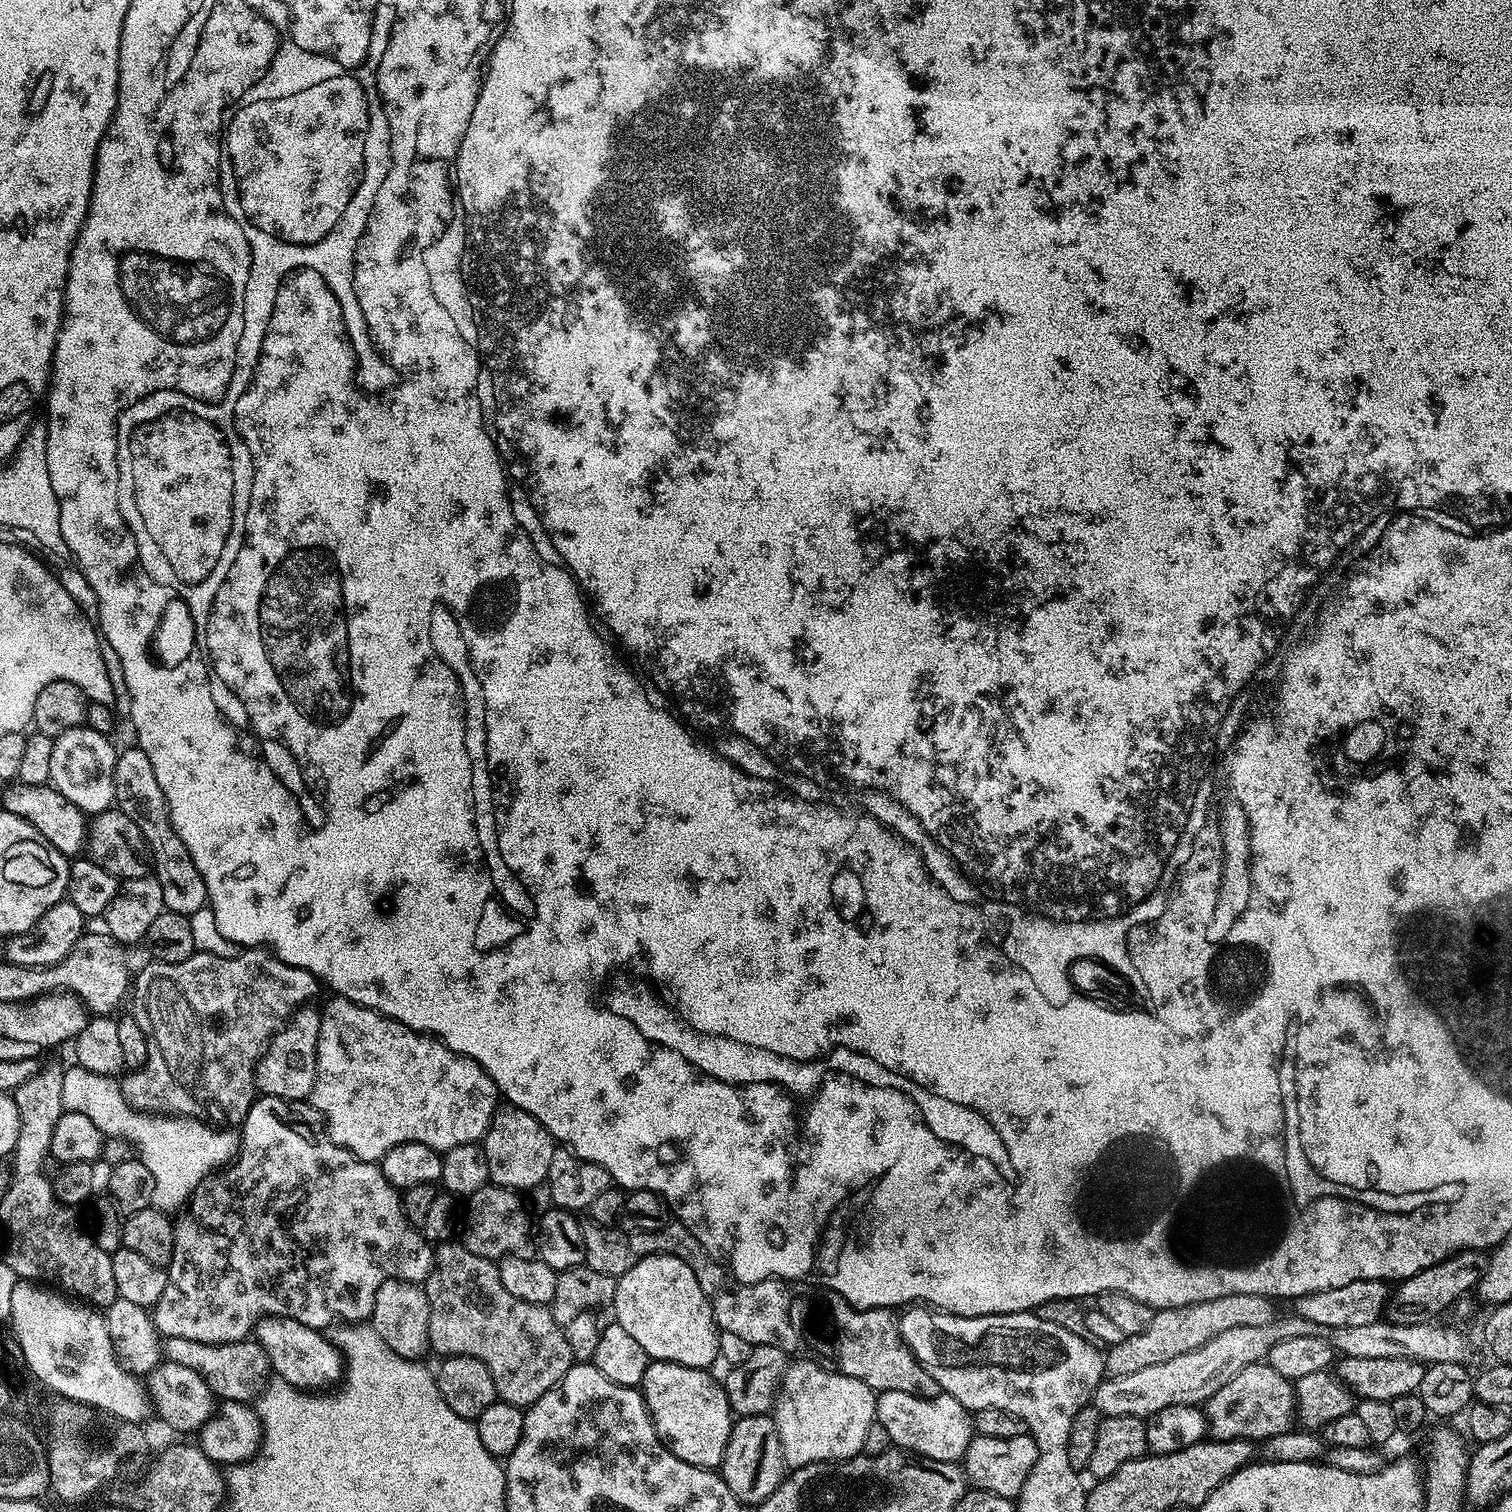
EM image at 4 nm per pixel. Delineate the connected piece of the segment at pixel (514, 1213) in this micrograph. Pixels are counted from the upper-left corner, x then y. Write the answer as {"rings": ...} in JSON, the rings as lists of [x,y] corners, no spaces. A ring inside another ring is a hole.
{"rings":[[[494,1183],[487,1184],[482,1190],[478,1190],[472,1196],[467,1197],[468,1213],[464,1216],[464,1236],[462,1242],[466,1250],[478,1254],[482,1258],[498,1262],[503,1256],[514,1258],[533,1258],[537,1255],[536,1238],[534,1235],[534,1220],[528,1217],[524,1204],[520,1201],[521,1193],[511,1188],[500,1188]]]}

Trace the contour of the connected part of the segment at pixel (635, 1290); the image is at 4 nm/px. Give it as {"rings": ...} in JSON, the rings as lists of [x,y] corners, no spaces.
{"rings":[[[657,1254],[642,1258],[634,1266],[630,1266],[630,1270],[626,1270],[626,1274],[617,1279],[611,1307],[616,1308],[615,1323],[620,1324],[622,1330],[628,1331],[637,1340],[652,1360],[678,1362],[682,1366],[705,1370],[711,1369],[712,1363],[717,1363],[720,1355],[720,1332],[712,1319],[712,1307],[706,1294],[702,1294],[702,1286],[698,1286],[694,1270],[690,1270],[690,1266],[682,1258]]]}

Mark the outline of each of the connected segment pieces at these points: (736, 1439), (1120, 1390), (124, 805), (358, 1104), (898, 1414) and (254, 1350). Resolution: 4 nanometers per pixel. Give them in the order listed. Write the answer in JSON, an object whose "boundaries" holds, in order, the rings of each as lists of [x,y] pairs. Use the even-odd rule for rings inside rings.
{"boundaries":[[[[771,1415],[739,1417],[732,1425],[730,1442],[726,1442],[726,1454],[718,1471],[726,1486],[730,1486],[730,1494],[734,1494],[741,1505],[758,1506],[770,1498],[786,1475],[782,1442],[778,1438],[775,1419]]],[[[1292,1314],[1277,1318],[1266,1326],[1234,1326],[1234,1330],[1225,1330],[1218,1334],[1218,1338],[1210,1338],[1206,1346],[1198,1346],[1198,1350],[1190,1350],[1190,1354],[1178,1354],[1178,1358],[1170,1358],[1166,1362],[1158,1362],[1158,1366],[1146,1366],[1137,1370],[1135,1374],[1122,1374],[1121,1376],[1108,1376],[1101,1380],[1096,1388],[1094,1407],[1100,1411],[1101,1417],[1105,1416],[1139,1416],[1147,1418],[1158,1414],[1158,1410],[1166,1410],[1166,1406],[1186,1406],[1187,1404],[1203,1405],[1234,1374],[1238,1374],[1246,1366],[1259,1364],[1267,1357],[1269,1350],[1282,1338],[1300,1338],[1302,1336],[1315,1336],[1318,1329],[1314,1322],[1303,1320],[1299,1314]]],[[[139,746],[131,747],[125,752],[123,749],[116,757],[114,770],[116,804],[120,811],[125,812],[134,821],[138,830],[142,830],[146,838],[148,848],[152,851],[154,875],[162,886],[165,909],[183,916],[193,916],[208,904],[206,882],[202,882],[202,874],[198,874],[198,866],[194,866],[194,858],[190,858],[186,842],[178,838],[170,822],[166,794],[162,794],[162,786],[158,786],[158,778],[154,775],[154,766],[150,766],[150,758],[146,758],[146,754]]],[[[333,995],[320,1012],[318,1058],[311,1107],[320,1113],[328,1137],[360,1160],[379,1162],[402,1142],[422,1142],[435,1152],[446,1153],[454,1146],[483,1141],[498,1107],[496,1083],[478,1062],[447,1048],[426,1032],[416,1032],[373,1008]]],[[[898,1390],[882,1392],[876,1398],[876,1423],[886,1426],[893,1445],[918,1456],[951,1464],[963,1461],[974,1435],[974,1416],[952,1396],[915,1396]]],[[[167,1337],[162,1344],[162,1356],[167,1363],[186,1366],[194,1370],[210,1386],[213,1397],[225,1400],[252,1402],[270,1383],[272,1363],[268,1360],[266,1350],[249,1338],[225,1344],[207,1344],[194,1342],[190,1338]]]]}

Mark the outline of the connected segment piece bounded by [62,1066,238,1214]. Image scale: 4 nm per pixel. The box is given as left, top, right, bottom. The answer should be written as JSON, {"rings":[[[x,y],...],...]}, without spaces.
{"rings":[[[79,1066],[64,1068],[62,1078],[62,1106],[66,1112],[81,1111],[80,1084],[96,1084],[100,1096],[92,1100],[96,1107],[94,1119],[98,1130],[107,1138],[121,1136],[135,1144],[138,1158],[154,1174],[154,1198],[152,1207],[169,1214],[183,1209],[205,1176],[221,1166],[227,1165],[238,1151],[238,1136],[235,1131],[221,1130],[202,1120],[190,1116],[161,1116],[138,1112],[126,1102],[120,1089],[120,1080],[94,1074]]]}

